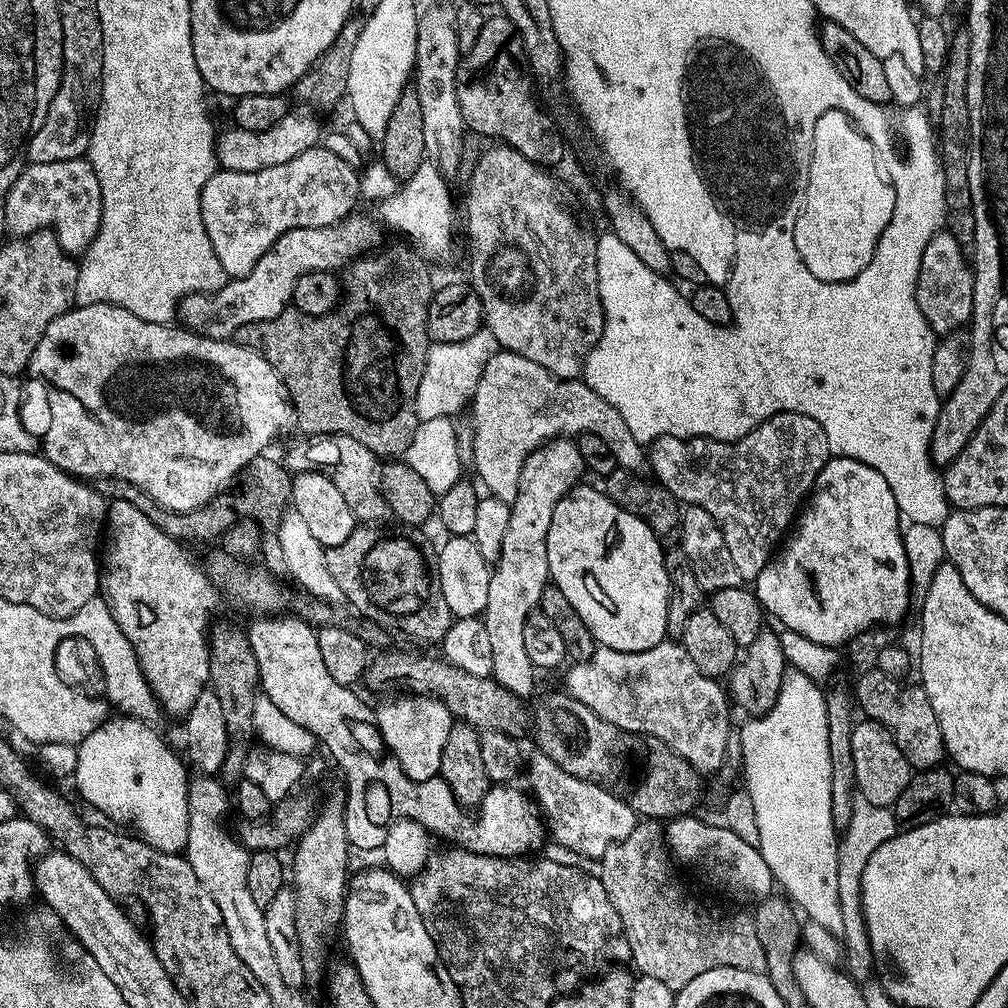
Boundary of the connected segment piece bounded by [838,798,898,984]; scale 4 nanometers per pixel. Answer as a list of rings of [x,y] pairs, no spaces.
[[[859,798],[854,802],[850,822],[842,830],[839,837],[838,850],[838,898],[843,919],[844,932],[842,952],[844,955],[844,970],[853,981],[859,984],[869,983],[872,972],[875,973],[873,948],[869,944],[869,932],[866,930],[864,907],[862,906],[862,873],[866,870],[866,862],[874,855],[874,850],[882,846],[882,842],[890,842],[898,831],[896,813],[892,808],[874,806]]]

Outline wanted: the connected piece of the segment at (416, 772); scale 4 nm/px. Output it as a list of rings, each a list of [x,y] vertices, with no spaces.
[[[396,694],[374,715],[374,723],[389,752],[411,780],[429,780],[438,775],[442,762],[442,746],[454,723],[452,711],[434,696],[427,694]]]

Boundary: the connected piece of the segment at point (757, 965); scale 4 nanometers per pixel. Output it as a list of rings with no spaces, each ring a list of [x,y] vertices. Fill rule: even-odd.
[[[647,818],[641,819],[599,861],[598,875],[606,886],[606,894],[618,910],[622,918],[624,933],[628,936],[630,950],[632,951],[631,963],[640,967],[639,971],[650,978],[658,978],[658,982],[673,990],[686,986],[698,974],[706,974],[706,970],[715,968],[737,968],[751,972],[767,973],[766,950],[762,950],[762,942],[758,939],[755,919],[744,912],[732,912],[729,916],[715,916],[708,908],[703,908],[694,897],[676,881],[672,873],[673,861],[665,844],[666,836],[657,821]]]

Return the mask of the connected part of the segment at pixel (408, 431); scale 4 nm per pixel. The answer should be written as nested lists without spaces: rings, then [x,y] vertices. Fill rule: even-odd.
[[[404,244],[385,245],[355,261],[351,265],[353,280],[370,284],[347,285],[340,305],[326,315],[286,310],[273,320],[242,326],[234,337],[235,343],[254,349],[274,366],[292,402],[295,427],[300,427],[301,433],[346,434],[362,442],[377,458],[403,457],[410,438],[414,438],[418,386],[430,347],[426,318],[434,283],[426,260],[411,245]]]

